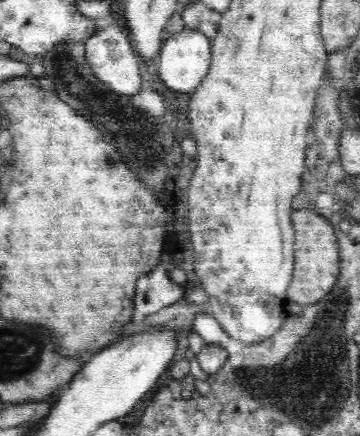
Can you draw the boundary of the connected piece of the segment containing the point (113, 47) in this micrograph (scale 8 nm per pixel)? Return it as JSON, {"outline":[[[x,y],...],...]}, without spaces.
{"outline":[[[110,24],[106,30],[94,32],[85,43],[85,57],[94,76],[105,82],[112,90],[120,94],[136,94],[142,89],[142,72],[140,72],[142,60],[136,54],[132,40],[128,40],[120,24]]]}

